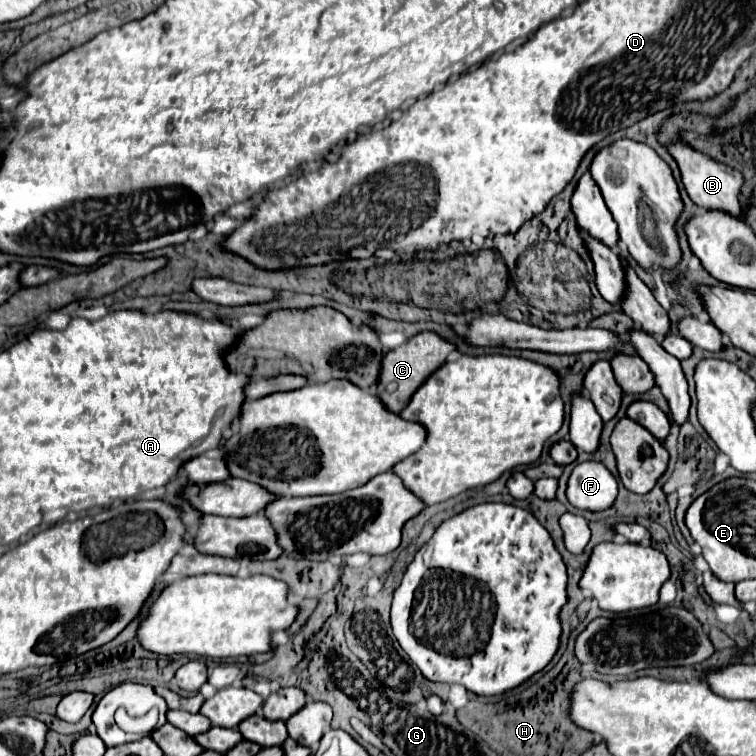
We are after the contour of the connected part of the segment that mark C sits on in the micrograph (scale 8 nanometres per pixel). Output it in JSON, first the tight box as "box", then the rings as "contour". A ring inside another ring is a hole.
{"box":[374,331,454,413],"contour":[[[426,331],[426,333],[414,335],[412,339],[408,339],[408,343],[400,345],[384,355],[382,367],[380,367],[380,377],[374,387],[376,397],[386,405],[388,411],[400,413],[408,405],[410,397],[420,387],[420,383],[424,383],[424,379],[428,379],[428,375],[432,375],[432,371],[436,371],[446,361],[446,355],[452,351],[454,351],[454,345],[444,341],[436,333]]]}

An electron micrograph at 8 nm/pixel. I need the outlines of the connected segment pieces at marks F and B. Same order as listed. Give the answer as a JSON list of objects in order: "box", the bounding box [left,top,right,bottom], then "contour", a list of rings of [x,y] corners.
[{"box":[566,461,618,511],"contour":[[[582,461],[574,465],[566,487],[566,497],[574,507],[604,511],[614,503],[616,495],[618,483],[602,463]]]},{"box":[666,141,744,217],"contour":[[[674,141],[670,145],[666,145],[668,153],[676,159],[680,175],[682,175],[682,183],[684,189],[688,193],[688,197],[698,205],[698,207],[720,207],[722,211],[728,211],[730,215],[738,215],[740,217],[740,203],[738,203],[738,195],[740,195],[740,187],[744,183],[742,173],[730,165],[724,165],[716,159],[712,159],[706,153],[700,153],[696,149],[692,149],[688,143],[684,141]]]}]

